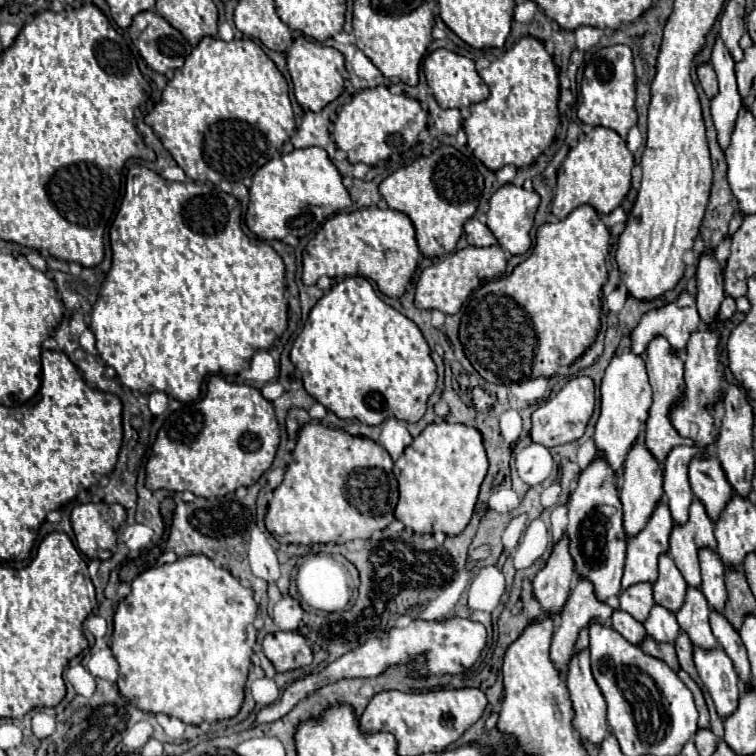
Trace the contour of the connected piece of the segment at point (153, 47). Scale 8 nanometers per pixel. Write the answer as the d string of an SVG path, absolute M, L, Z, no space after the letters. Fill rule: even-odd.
M154 11L138 13L128 33L148 67L162 75L180 69L192 53L192 47L182 33Z

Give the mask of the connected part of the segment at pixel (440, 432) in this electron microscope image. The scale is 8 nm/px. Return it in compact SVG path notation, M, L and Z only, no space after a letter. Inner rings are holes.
M446 421L428 425L394 462L392 472L398 481L398 491L400 491L400 499L396 505L396 519L400 519L406 527L410 527L416 533L444 531L446 535L460 535L472 517L486 471L488 471L488 459L478 429L460 423L450 425Z

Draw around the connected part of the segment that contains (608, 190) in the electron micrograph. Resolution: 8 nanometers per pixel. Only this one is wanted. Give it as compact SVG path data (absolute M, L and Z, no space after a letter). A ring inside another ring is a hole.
M594 127L584 139L578 141L574 149L566 155L562 167L558 169L558 185L554 189L552 213L558 219L564 219L570 211L580 205L592 205L600 215L608 215L616 209L632 185L632 167L634 155L626 147L626 139L622 139L616 131L608 127Z

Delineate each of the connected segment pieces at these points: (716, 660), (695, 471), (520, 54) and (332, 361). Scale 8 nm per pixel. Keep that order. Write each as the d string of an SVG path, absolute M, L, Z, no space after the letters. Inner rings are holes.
M694 649L694 663L704 687L708 689L720 719L730 717L738 709L740 685L732 661L722 649Z
M716 457L710 459L692 459L690 463L690 487L694 497L704 505L708 517L714 521L722 513L722 505L730 501L730 483L722 473L722 467Z
M526 35L490 67L482 69L480 77L490 87L490 97L470 107L470 117L464 121L468 147L492 171L504 165L532 163L552 143L560 123L560 83L552 55L540 39Z
M346 277L338 283L332 285L332 289L312 307L310 315L308 315L308 321L302 329L302 333L296 337L294 345L292 345L292 351L290 351L290 359L292 363L296 365L296 369L302 373L302 379L304 379L304 387L306 391L318 401L322 403L328 411L336 413L340 419L358 419L360 423L366 423L366 425L380 425L382 421L386 421L388 417L396 417L396 419L402 419L402 421L408 421L408 423L416 423L418 419L422 419L422 415L426 413L426 403L428 403L428 397L434 393L436 389L436 379L438 379L438 373L436 373L436 365L430 357L430 347L424 339L424 335L420 333L418 325L414 321L410 321L408 317L404 317L400 311L396 311L394 307L386 305L374 291L374 287L368 283L368 279L364 277Z

